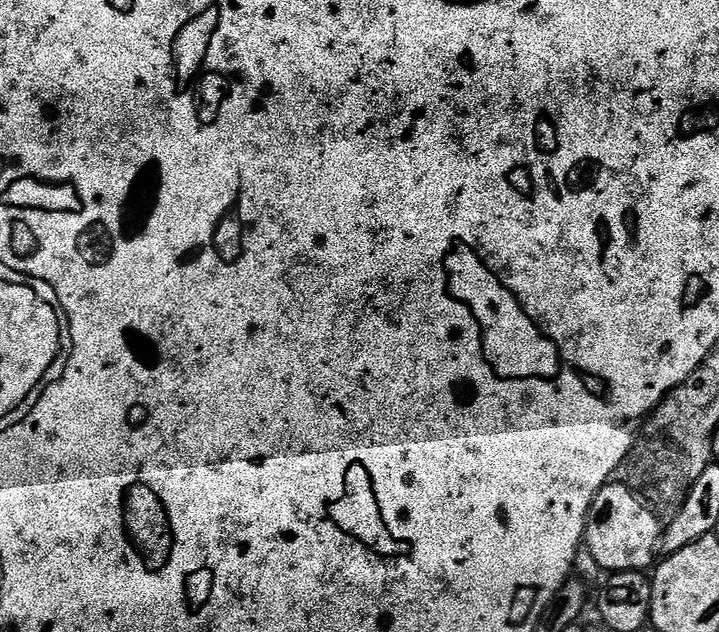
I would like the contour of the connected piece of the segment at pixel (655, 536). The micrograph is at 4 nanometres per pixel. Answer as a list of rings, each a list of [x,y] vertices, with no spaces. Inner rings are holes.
[[[609,482],[598,490],[588,511],[583,547],[586,552],[588,548],[598,567],[605,568],[605,573],[644,572],[651,569],[657,559],[662,520],[660,524],[659,518],[651,512],[653,509],[627,483],[616,483]]]

